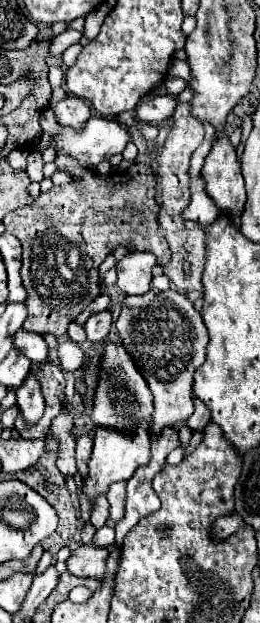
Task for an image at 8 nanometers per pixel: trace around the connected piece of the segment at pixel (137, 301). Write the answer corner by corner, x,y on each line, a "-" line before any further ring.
148,291
146,295
134,295
134,297
126,297
126,305
128,307
142,307
142,305
148,305
150,301
154,299
154,291

